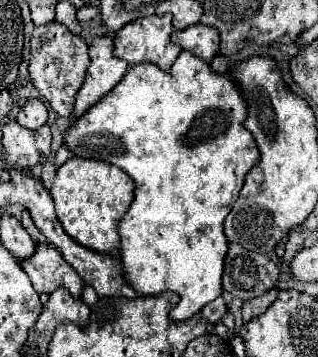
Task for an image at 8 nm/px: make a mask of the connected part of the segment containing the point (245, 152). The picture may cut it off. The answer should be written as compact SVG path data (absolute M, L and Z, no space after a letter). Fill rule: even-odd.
M182 51L180 57L177 57L176 61L174 61L170 73L164 73L162 69L158 69L152 63L140 63L140 65L128 67L128 71L122 77L122 81L108 95L104 95L104 99L94 103L82 117L72 121L72 125L64 133L64 145L74 153L74 157L82 157L82 159L88 157L88 159L96 159L96 161L114 163L134 179L134 183L136 183L134 199L132 199L128 211L122 215L122 219L118 223L120 263L122 263L122 269L124 269L122 275L124 275L126 283L138 295L152 295L152 291L174 291L174 293L178 293L180 301L170 311L170 319L176 321L176 323L182 323L182 321L190 319L190 317L194 317L206 303L210 303L210 301L214 301L216 297L222 295L220 279L222 279L222 269L224 269L224 257L226 257L226 251L228 251L226 249L228 241L226 241L226 235L224 235L224 217L230 213L234 201L238 199L238 191L240 191L240 187L244 183L244 175L260 159L252 133L248 129L244 129L244 125L242 125L244 119L246 119L246 105L242 101L242 95L234 87L234 83L228 77L214 73L204 59L198 59L190 51Z

